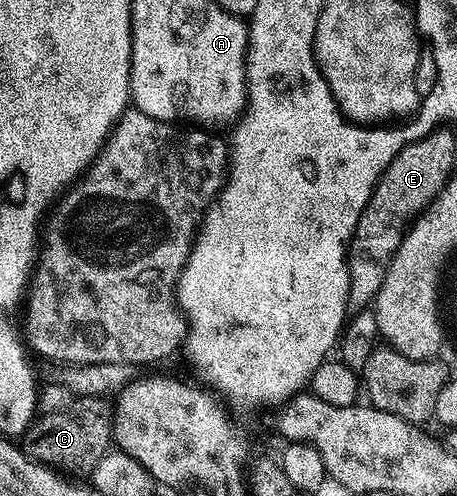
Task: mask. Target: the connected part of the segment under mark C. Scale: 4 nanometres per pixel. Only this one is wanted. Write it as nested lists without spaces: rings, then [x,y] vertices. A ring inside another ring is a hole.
[[[79,396],[66,409],[39,415],[26,429],[20,444],[26,455],[39,464],[56,466],[57,471],[63,474],[82,478],[94,469],[96,462],[100,462],[106,452],[111,451],[115,415],[109,399]]]

